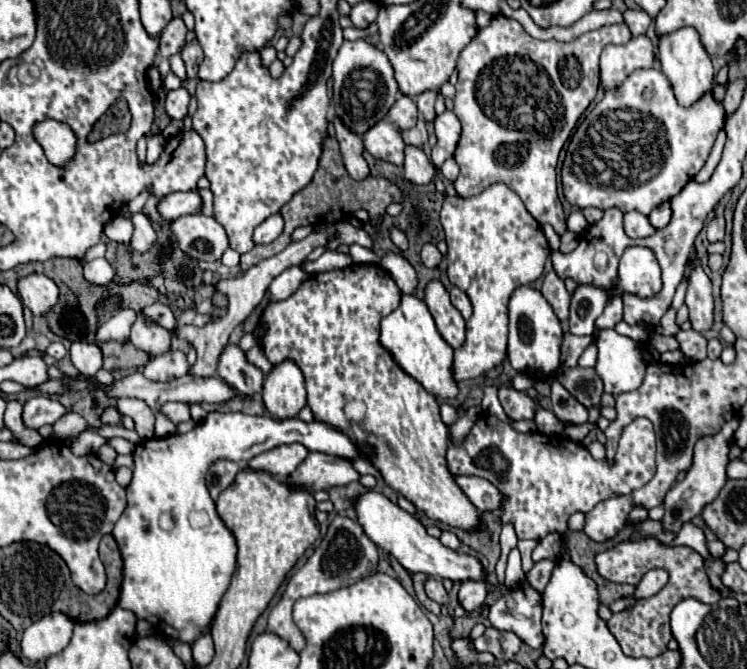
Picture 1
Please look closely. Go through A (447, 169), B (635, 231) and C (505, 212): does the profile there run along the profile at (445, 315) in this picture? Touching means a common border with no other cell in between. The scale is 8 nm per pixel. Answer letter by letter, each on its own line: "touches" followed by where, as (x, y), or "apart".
A: apart
B: apart
C: touches (464, 335)

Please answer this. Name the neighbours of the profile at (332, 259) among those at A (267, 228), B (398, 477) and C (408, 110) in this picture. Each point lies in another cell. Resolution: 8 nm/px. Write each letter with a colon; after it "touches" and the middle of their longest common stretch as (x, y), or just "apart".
A: apart
B: touches (331, 269)
C: apart

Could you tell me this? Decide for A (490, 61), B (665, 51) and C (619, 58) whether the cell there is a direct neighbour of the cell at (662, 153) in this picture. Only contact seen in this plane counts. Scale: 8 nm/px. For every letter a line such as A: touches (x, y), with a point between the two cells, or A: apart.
A: touches (574, 130)
B: touches (673, 89)
C: touches (629, 74)

